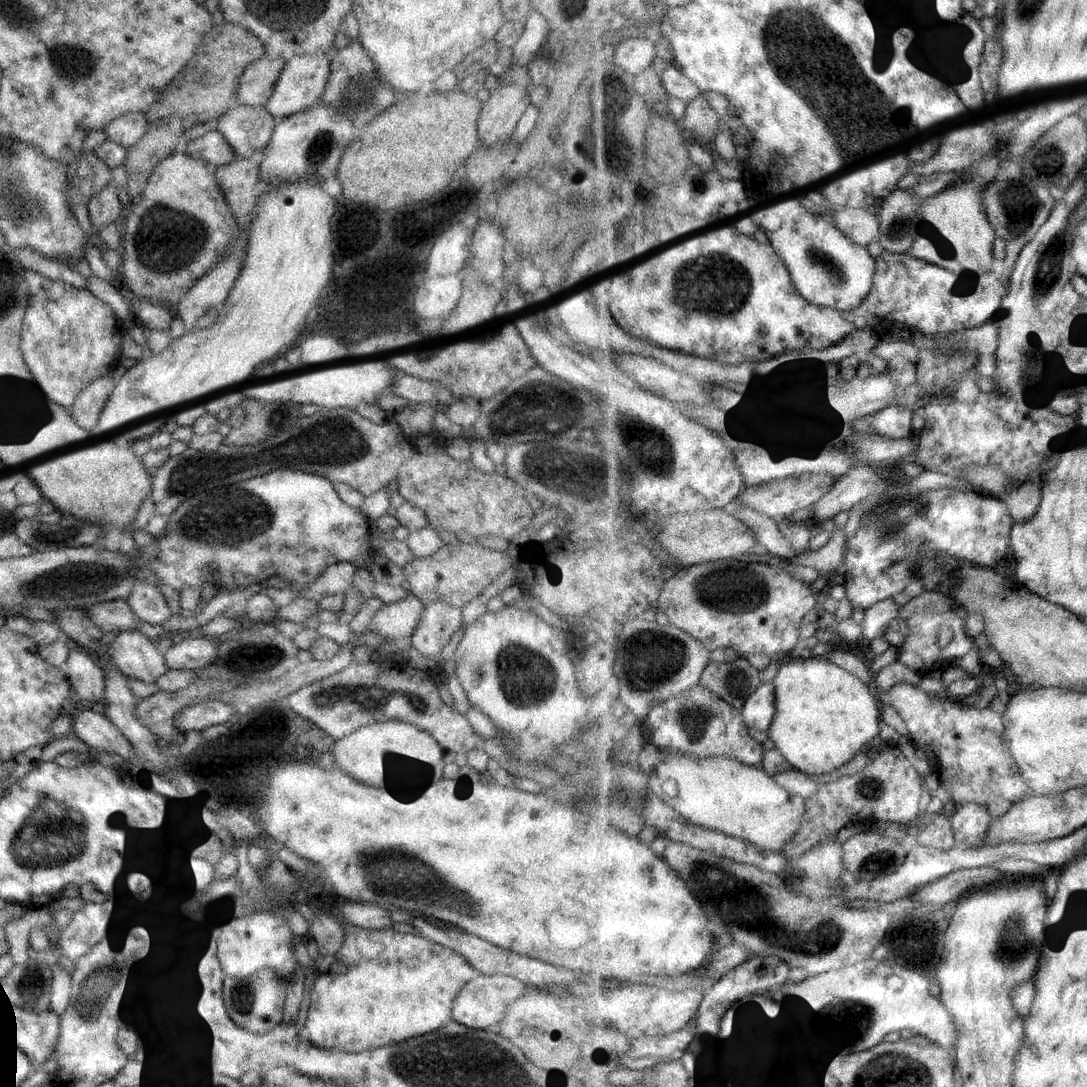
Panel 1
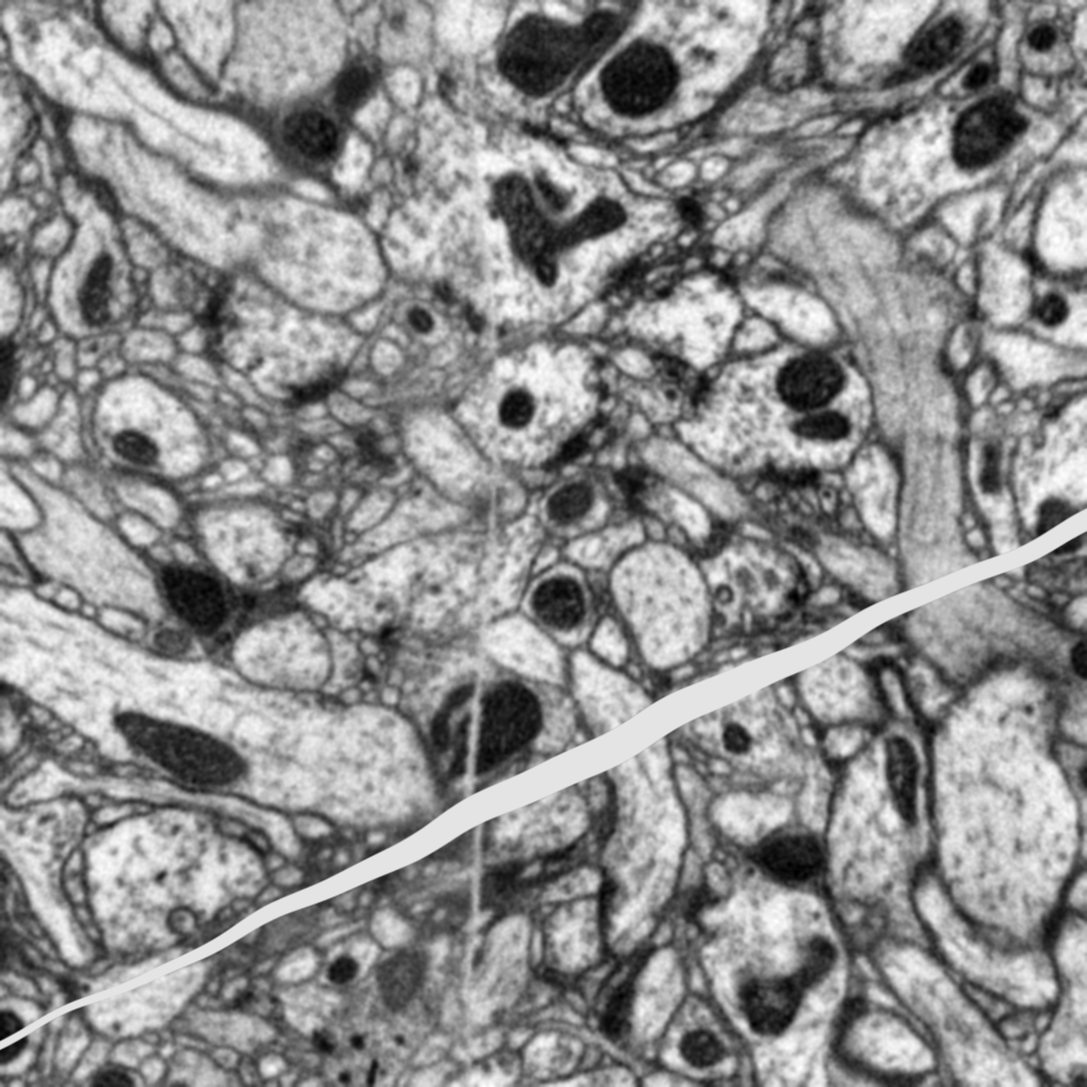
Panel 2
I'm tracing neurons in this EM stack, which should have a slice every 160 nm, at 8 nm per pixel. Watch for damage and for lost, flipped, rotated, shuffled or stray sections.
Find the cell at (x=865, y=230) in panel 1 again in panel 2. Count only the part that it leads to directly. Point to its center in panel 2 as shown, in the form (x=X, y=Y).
(x=682, y=174)

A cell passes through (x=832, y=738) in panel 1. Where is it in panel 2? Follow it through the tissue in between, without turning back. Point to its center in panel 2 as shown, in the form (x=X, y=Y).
(x=666, y=598)

